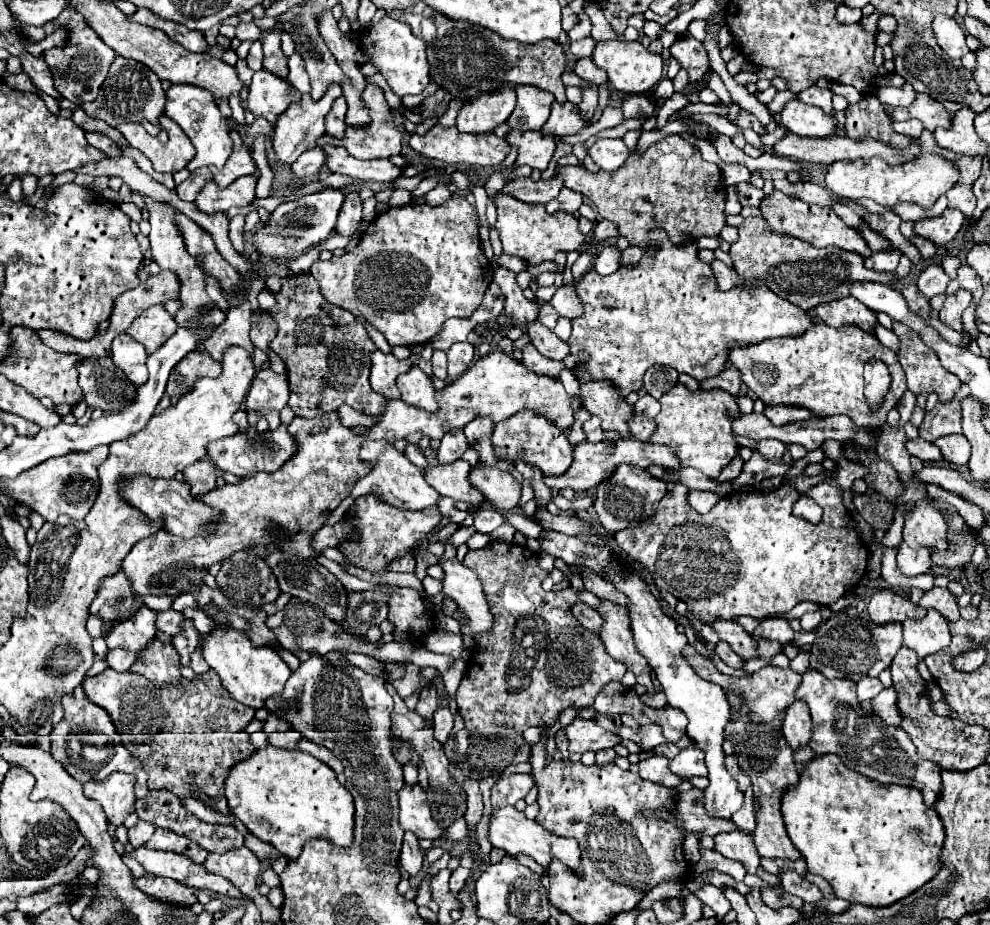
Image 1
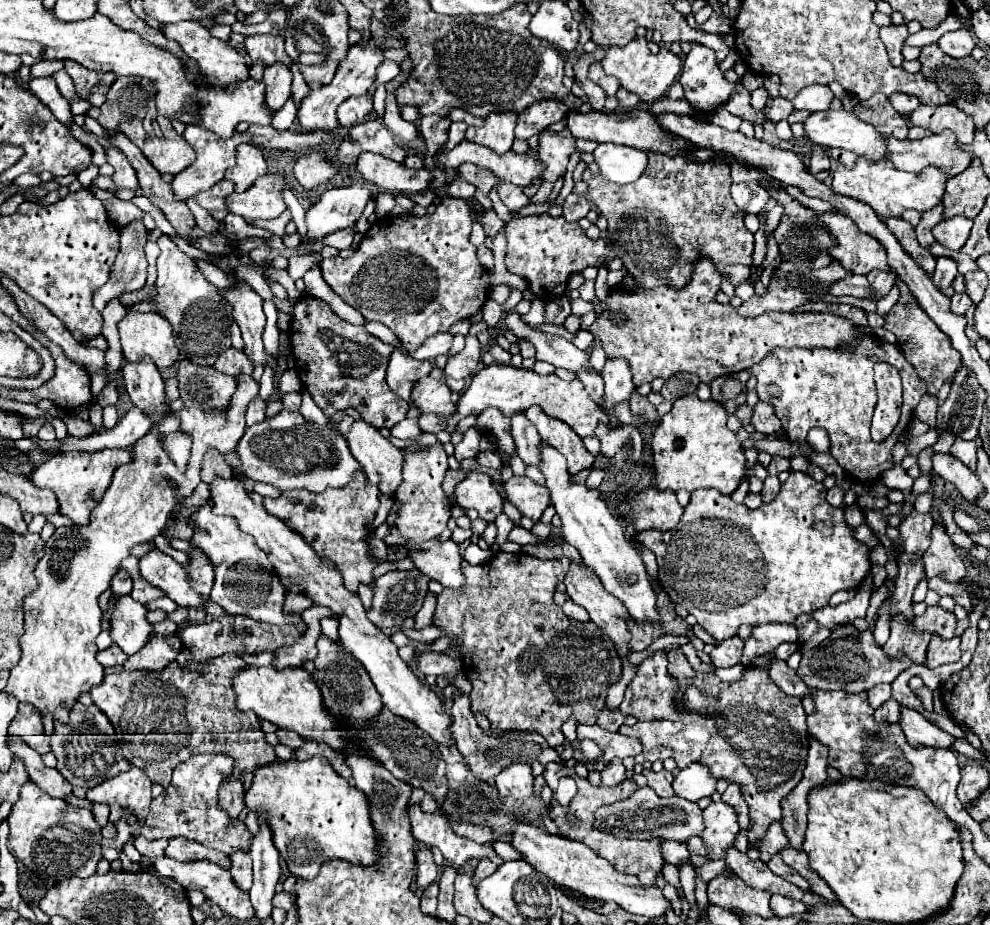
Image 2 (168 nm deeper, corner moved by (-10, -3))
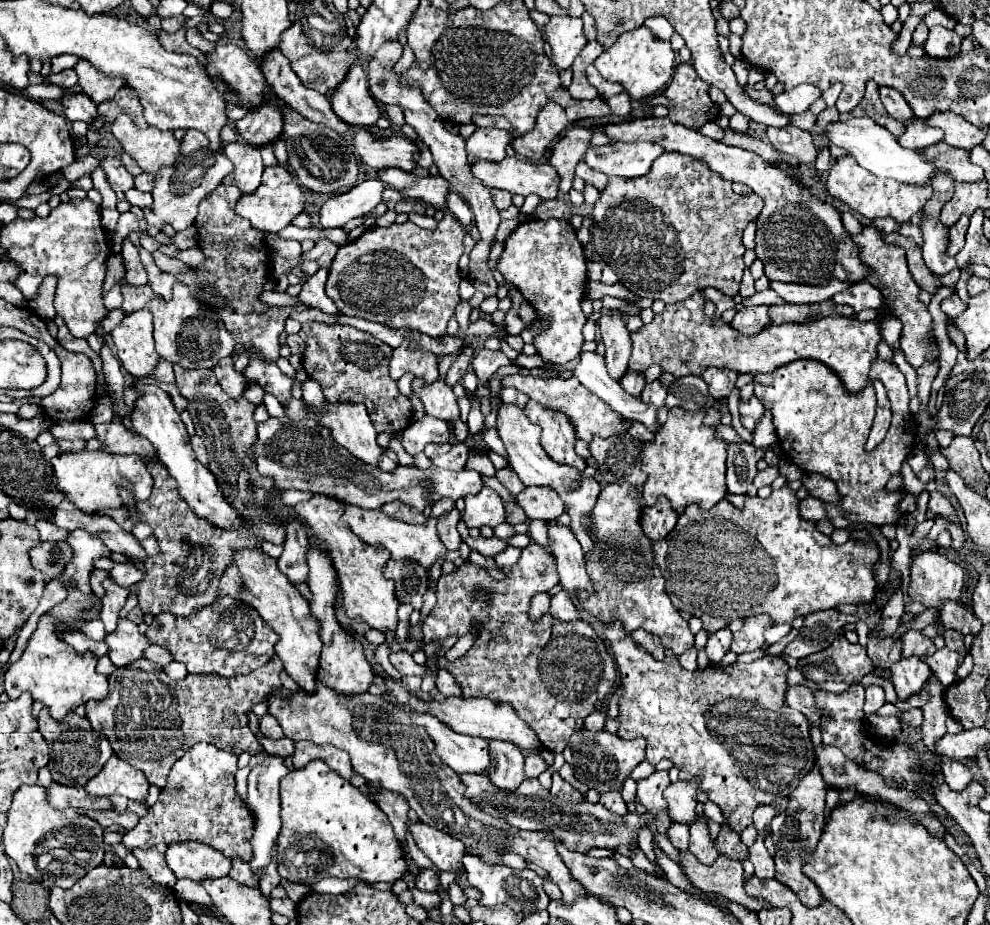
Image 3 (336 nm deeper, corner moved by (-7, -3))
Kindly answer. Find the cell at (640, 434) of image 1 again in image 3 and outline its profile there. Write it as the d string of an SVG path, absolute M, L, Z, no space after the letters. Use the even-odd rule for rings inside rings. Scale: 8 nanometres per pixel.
M627 370L627 378L623 378L623 382L619 382L623 386L623 390L635 398L639 398L643 386L645 386L645 374L635 374L633 370Z

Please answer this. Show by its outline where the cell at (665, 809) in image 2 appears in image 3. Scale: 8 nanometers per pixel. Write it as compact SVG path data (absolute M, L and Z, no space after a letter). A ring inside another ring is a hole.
M459 774L461 784L465 786L465 798L471 798L475 806L479 806L485 814L491 814L495 818L507 818L507 822L517 830L551 830L557 840L561 840L569 850L587 852L589 848L609 848L615 850L619 846L637 846L639 842L639 828L647 828L649 820L655 820L655 814L645 812L627 812L627 814L615 814L607 810L603 804L571 804L571 802L559 802L557 798L551 798L549 790L545 790L537 778L527 778L515 792L499 790L491 784L489 778L481 774Z

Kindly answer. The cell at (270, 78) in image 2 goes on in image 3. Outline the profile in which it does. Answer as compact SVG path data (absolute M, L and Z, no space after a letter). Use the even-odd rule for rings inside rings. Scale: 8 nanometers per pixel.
M265 102L237 120L235 128L243 140L253 146L273 144L283 130L283 112L279 106L275 106L275 102Z

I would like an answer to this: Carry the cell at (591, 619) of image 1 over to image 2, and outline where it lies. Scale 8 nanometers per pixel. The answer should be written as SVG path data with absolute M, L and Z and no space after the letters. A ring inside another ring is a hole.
M570 598L562 604L562 612L564 612L568 618L578 620L578 622L588 622L588 620L590 620L590 618L588 618L588 614L586 614L586 610L584 610L582 606L578 606L578 604L570 602Z

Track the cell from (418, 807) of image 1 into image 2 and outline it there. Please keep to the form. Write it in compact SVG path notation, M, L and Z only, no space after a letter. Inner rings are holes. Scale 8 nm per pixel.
M420 804L410 808L410 826L412 836L430 846L436 846L448 864L464 866L472 858L488 858L498 866L505 862L496 854L492 844L482 846L468 838L456 836L442 814L424 814L420 810Z

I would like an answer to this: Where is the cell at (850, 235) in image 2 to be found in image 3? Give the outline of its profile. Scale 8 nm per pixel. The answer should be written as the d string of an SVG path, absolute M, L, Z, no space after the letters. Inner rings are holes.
M863 226L863 230L855 236L851 236L855 246L859 248L859 260L867 266L867 280L881 288L885 300L887 300L887 308L891 310L891 314L901 320L903 324L903 332L899 338L899 346L907 358L907 362L917 370L919 366L923 366L925 362L933 362L939 358L939 344L937 338L933 334L933 320L931 314L927 310L927 304L923 304L919 300L919 292L921 288L915 284L915 280L911 278L911 272L907 268L907 260L905 254L899 246L887 244L881 238L881 232L875 226Z

